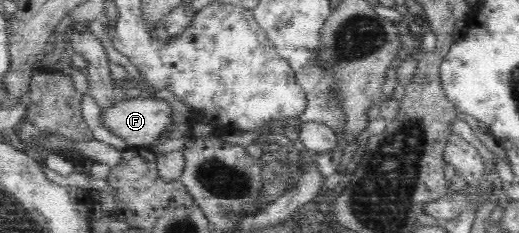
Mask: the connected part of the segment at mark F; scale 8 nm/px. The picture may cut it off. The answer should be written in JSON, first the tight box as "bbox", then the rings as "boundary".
{"bbox":[101,99,170,147],"boundary":[[[162,99],[120,100],[114,107],[104,110],[101,118],[102,125],[116,137],[122,138],[127,146],[149,147],[159,140],[158,135],[166,131],[166,125],[170,123],[170,105]]]}

